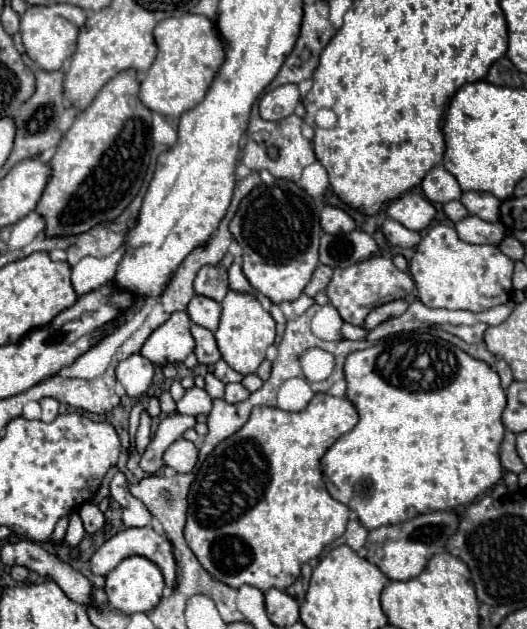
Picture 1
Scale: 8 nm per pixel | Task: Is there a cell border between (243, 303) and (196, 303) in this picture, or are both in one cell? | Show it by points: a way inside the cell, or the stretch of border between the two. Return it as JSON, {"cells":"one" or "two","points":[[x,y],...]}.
{"cells":"two","points":[[213,331],[216,331],[218,329],[220,323],[222,303]]}

